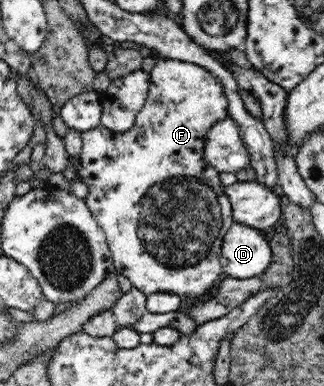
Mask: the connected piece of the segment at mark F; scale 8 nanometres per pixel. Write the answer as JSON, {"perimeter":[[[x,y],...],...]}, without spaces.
{"perimeter":[[[172,59],[157,60],[155,66],[149,72],[149,77],[150,84],[146,102],[142,110],[136,113],[134,124],[126,132],[112,131],[112,129],[108,129],[101,124],[92,128],[92,130],[81,133],[83,145],[79,152],[80,168],[78,168],[77,178],[88,186],[88,193],[90,194],[88,194],[85,204],[94,215],[97,224],[106,234],[116,274],[126,276],[136,290],[144,292],[146,295],[170,292],[171,294],[178,294],[182,299],[185,297],[204,297],[204,294],[210,288],[214,288],[216,280],[220,278],[220,274],[223,272],[222,262],[220,262],[221,246],[224,236],[235,222],[232,217],[232,206],[225,192],[227,187],[220,181],[221,173],[215,170],[204,157],[204,146],[206,146],[208,132],[210,132],[212,124],[216,124],[216,122],[229,116],[229,104],[223,89],[223,83],[205,68],[191,62]]]}

